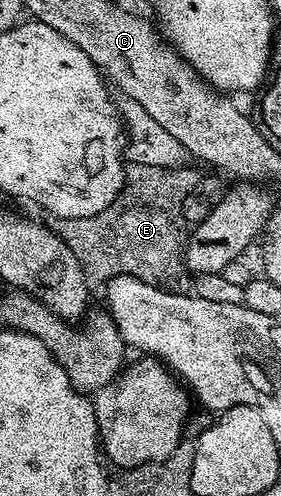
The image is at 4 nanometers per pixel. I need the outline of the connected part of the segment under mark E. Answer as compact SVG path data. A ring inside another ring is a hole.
M121 155L121 185L109 200L109 205L81 217L65 217L57 209L43 207L41 201L31 206L38 220L49 220L52 228L66 243L83 267L83 283L91 293L104 290L105 283L118 275L137 277L149 284L158 284L169 292L178 292L179 273L184 272L185 248L188 237L183 233L177 217L177 207L169 203L173 189L177 195L187 193L191 187L202 186L203 179L195 169L171 168L162 171L159 167L131 163ZM46 217L46 218L45 218Z

